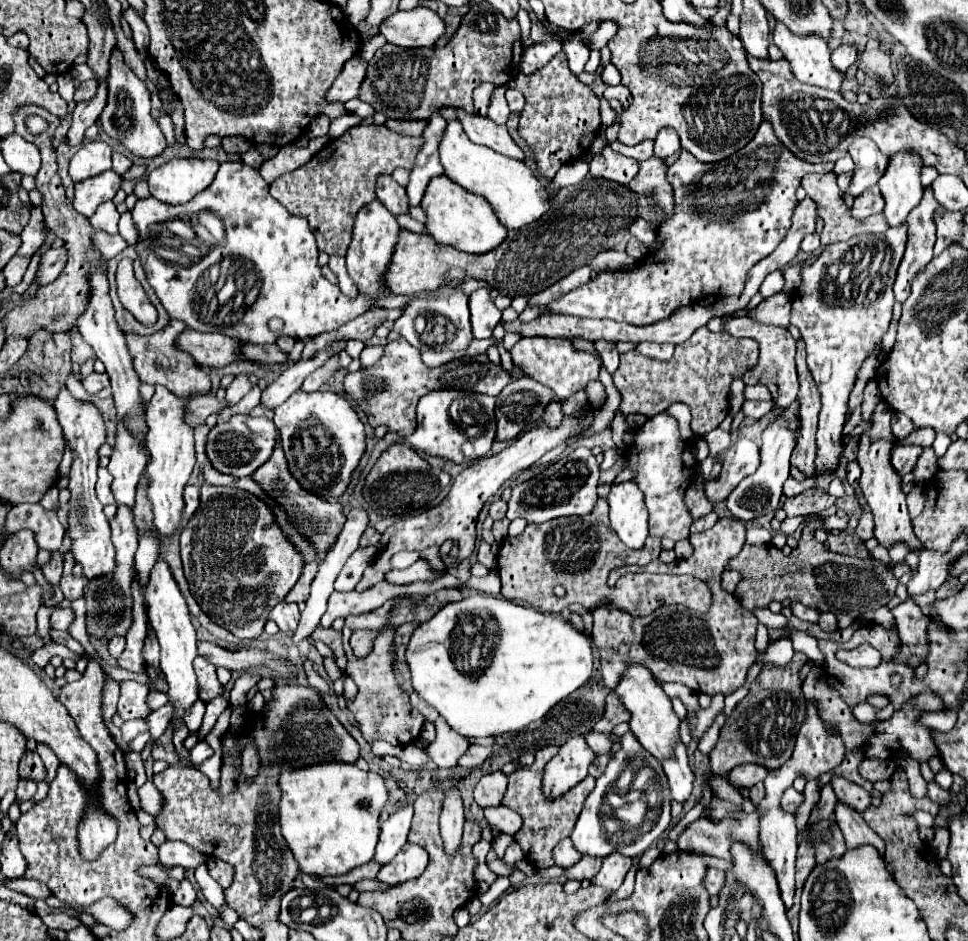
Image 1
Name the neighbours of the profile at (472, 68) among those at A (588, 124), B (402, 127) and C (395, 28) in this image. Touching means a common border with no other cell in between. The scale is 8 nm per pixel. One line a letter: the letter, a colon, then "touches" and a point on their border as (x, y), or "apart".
A: touches (513, 77)
B: touches (406, 119)
C: touches (411, 47)

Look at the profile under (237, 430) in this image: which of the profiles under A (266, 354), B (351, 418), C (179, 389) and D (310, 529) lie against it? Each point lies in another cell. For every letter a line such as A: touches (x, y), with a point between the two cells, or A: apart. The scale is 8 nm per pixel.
A: apart
B: touches (276, 429)
C: apart
D: touches (257, 468)

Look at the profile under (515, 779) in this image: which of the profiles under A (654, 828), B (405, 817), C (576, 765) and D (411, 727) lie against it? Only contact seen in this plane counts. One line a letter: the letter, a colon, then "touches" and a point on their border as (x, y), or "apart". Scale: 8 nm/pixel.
A: touches (582, 806)
B: apart
C: touches (543, 775)
D: apart

